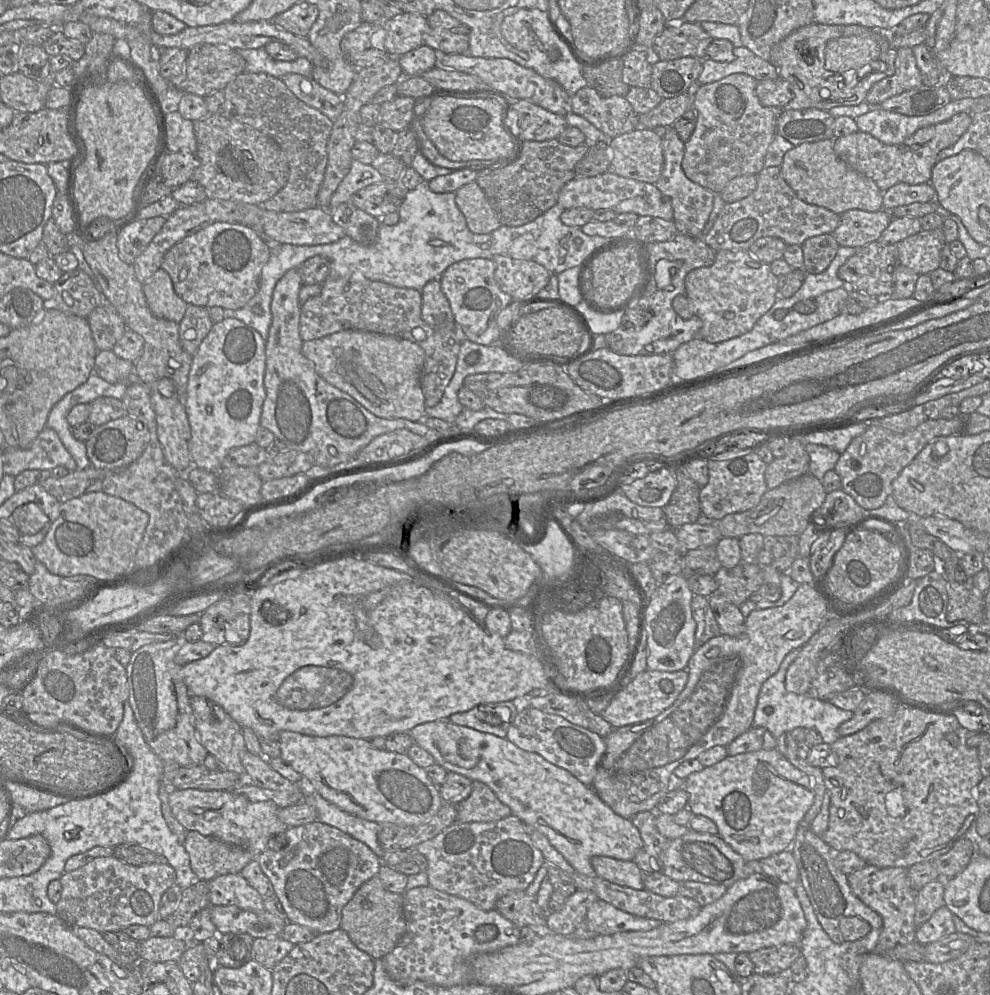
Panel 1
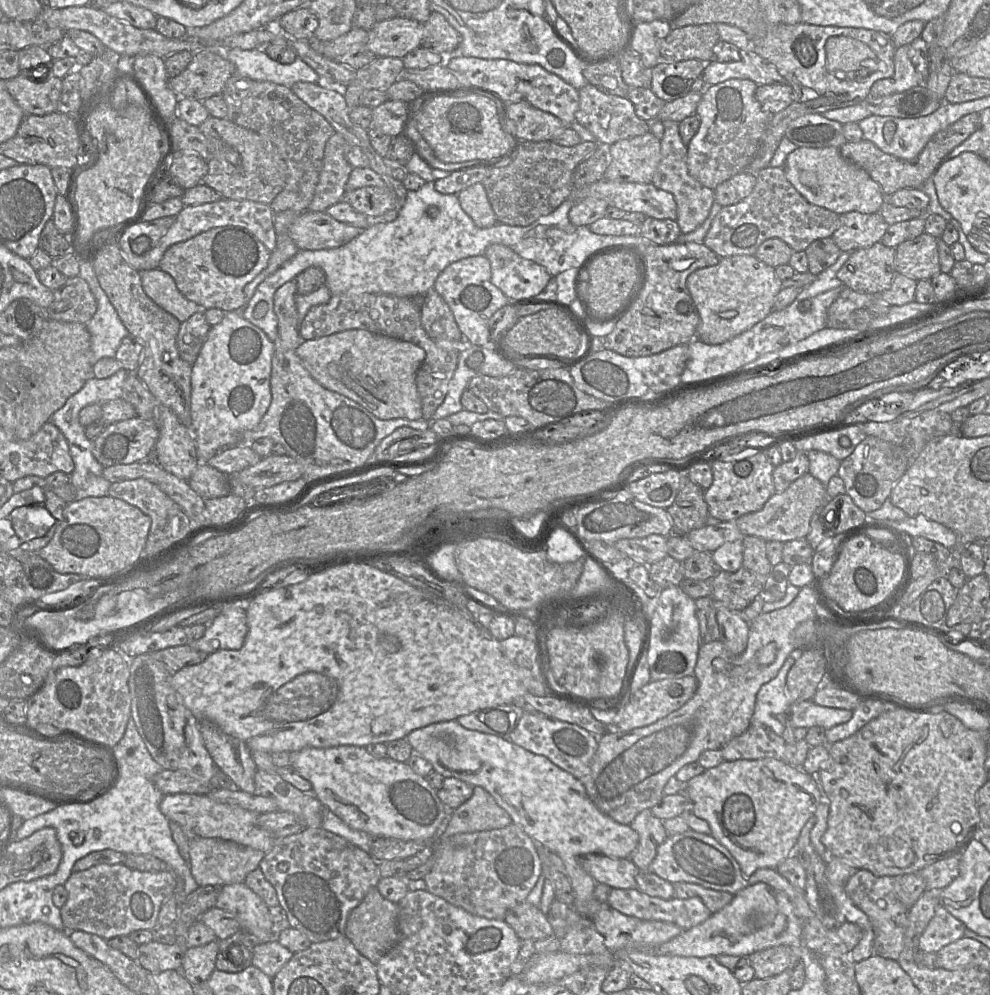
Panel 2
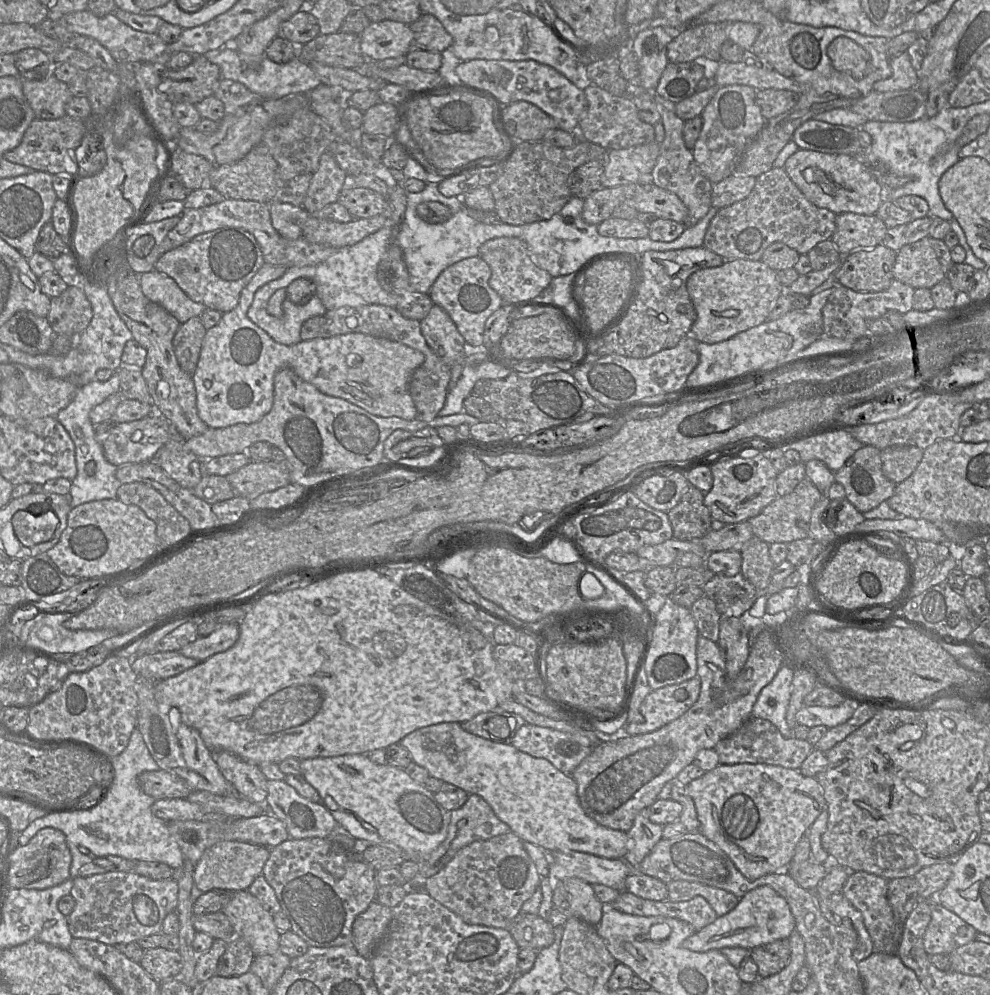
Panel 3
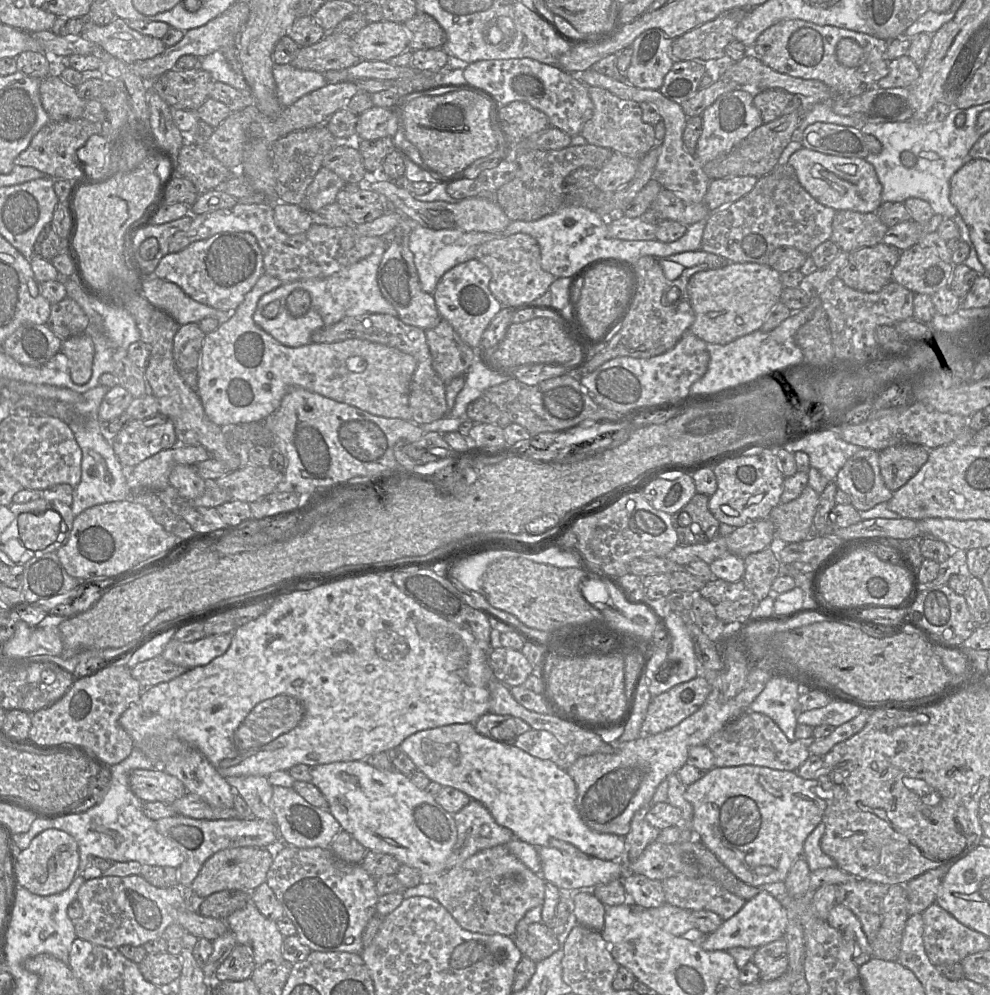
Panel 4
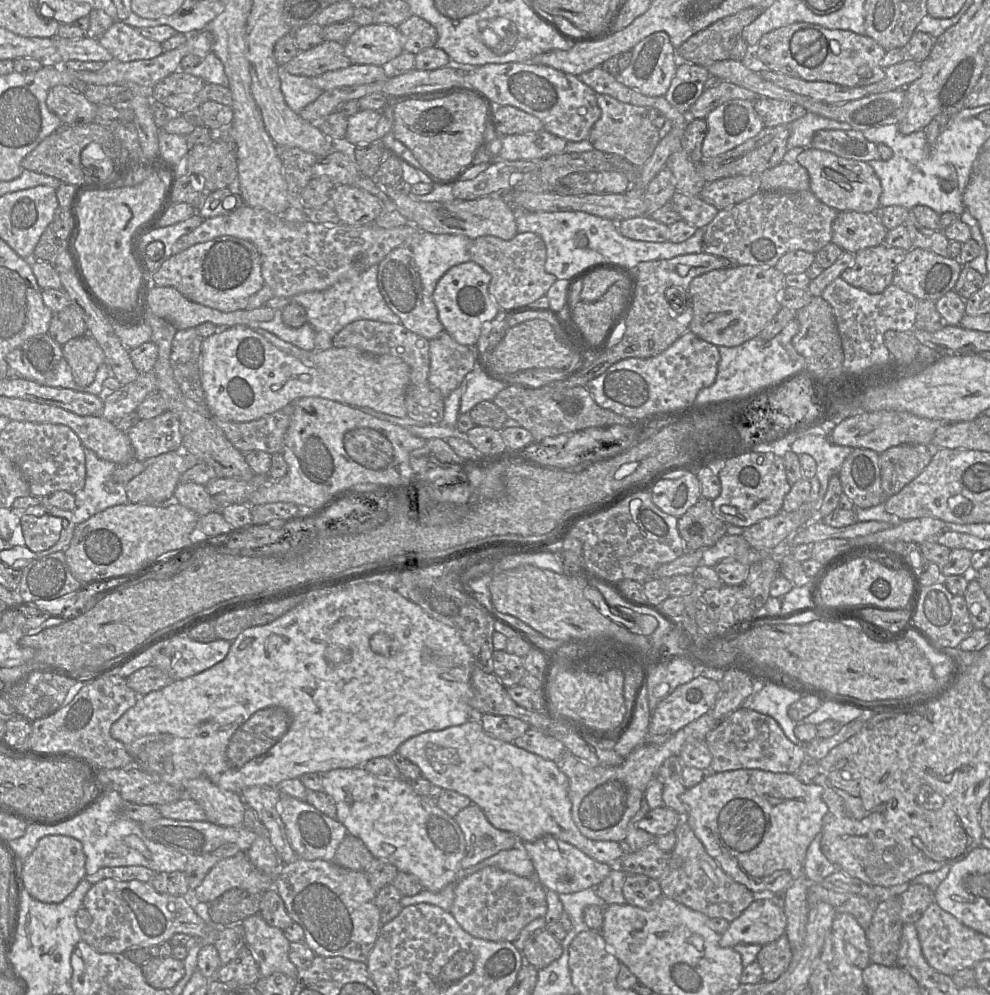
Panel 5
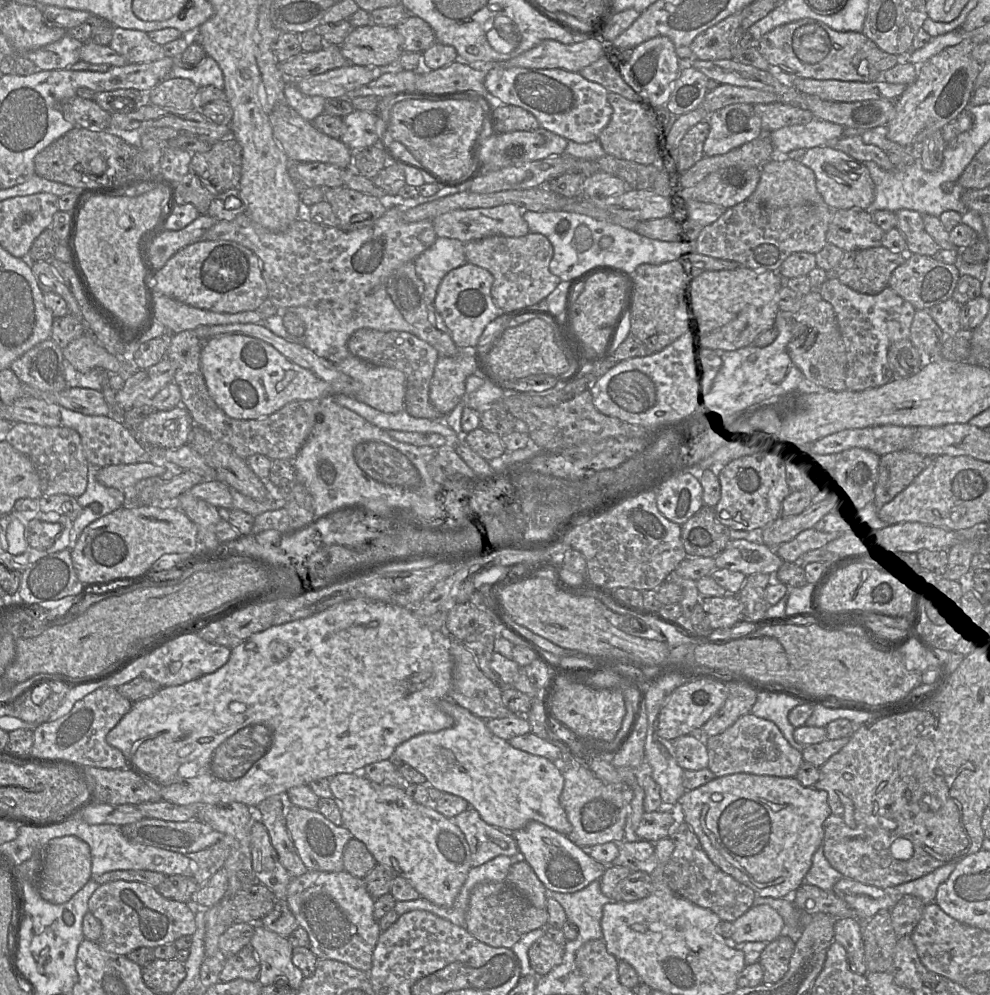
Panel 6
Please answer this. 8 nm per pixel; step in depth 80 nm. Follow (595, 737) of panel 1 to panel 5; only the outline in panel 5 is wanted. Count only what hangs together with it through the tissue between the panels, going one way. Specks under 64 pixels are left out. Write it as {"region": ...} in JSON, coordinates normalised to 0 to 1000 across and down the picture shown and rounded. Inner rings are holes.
{"region":[[[534,732],[517,747],[524,752],[562,767],[567,764],[572,755],[572,751],[567,745],[541,732]]]}

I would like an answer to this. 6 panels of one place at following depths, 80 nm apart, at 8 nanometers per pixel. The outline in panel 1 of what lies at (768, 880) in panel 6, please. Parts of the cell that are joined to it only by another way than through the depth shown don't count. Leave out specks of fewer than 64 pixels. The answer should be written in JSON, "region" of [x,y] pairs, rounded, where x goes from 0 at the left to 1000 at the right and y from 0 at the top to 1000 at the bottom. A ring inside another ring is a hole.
{"region":[[[785,752],[735,759],[721,769],[698,777],[691,784],[690,791],[695,797],[694,812],[701,819],[713,820],[722,826],[725,839],[755,865],[768,865],[798,853],[823,801],[820,783],[797,766]]]}

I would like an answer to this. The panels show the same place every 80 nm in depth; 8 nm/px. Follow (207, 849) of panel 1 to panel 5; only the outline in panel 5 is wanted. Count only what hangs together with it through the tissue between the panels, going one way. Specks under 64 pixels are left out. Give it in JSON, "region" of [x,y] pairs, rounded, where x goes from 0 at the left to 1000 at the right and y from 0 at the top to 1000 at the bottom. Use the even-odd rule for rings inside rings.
{"region":[[[240,856],[217,868],[193,896],[193,902],[196,906],[212,908],[234,892],[267,896],[274,890],[272,882],[253,866],[249,856]]]}

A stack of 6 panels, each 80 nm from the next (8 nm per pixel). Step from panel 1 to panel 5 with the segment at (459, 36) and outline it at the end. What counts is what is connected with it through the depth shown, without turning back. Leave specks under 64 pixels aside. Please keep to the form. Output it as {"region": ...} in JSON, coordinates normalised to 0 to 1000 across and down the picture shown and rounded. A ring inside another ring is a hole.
{"region":[[[415,15],[401,27],[410,52],[420,55],[426,50],[440,46],[442,39],[440,28],[423,16]]]}

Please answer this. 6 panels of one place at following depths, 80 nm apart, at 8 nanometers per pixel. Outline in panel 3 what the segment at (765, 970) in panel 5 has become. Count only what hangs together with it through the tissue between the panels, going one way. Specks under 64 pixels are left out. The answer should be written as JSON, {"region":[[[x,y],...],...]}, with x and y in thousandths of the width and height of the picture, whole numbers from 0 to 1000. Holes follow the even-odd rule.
{"region":[[[796,944],[764,952],[759,955],[758,962],[766,972],[766,982],[773,983],[791,975],[798,965]]]}

